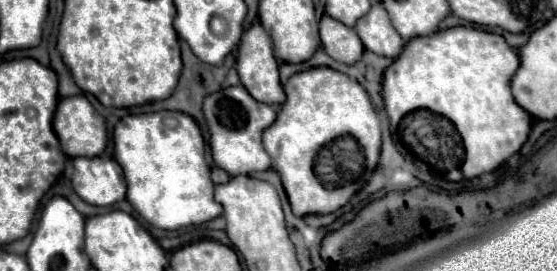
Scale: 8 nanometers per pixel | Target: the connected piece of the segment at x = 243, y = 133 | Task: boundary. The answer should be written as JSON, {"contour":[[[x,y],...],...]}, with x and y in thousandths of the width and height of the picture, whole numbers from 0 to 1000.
{"contour":[[[424,314],[424,321],[406,321],[399,336],[377,343],[366,365],[363,410],[377,476],[381,587],[391,616],[399,616],[417,653],[485,624],[488,587],[470,542],[470,483],[485,469],[496,439],[496,410],[485,387],[449,358],[438,314]]]}

